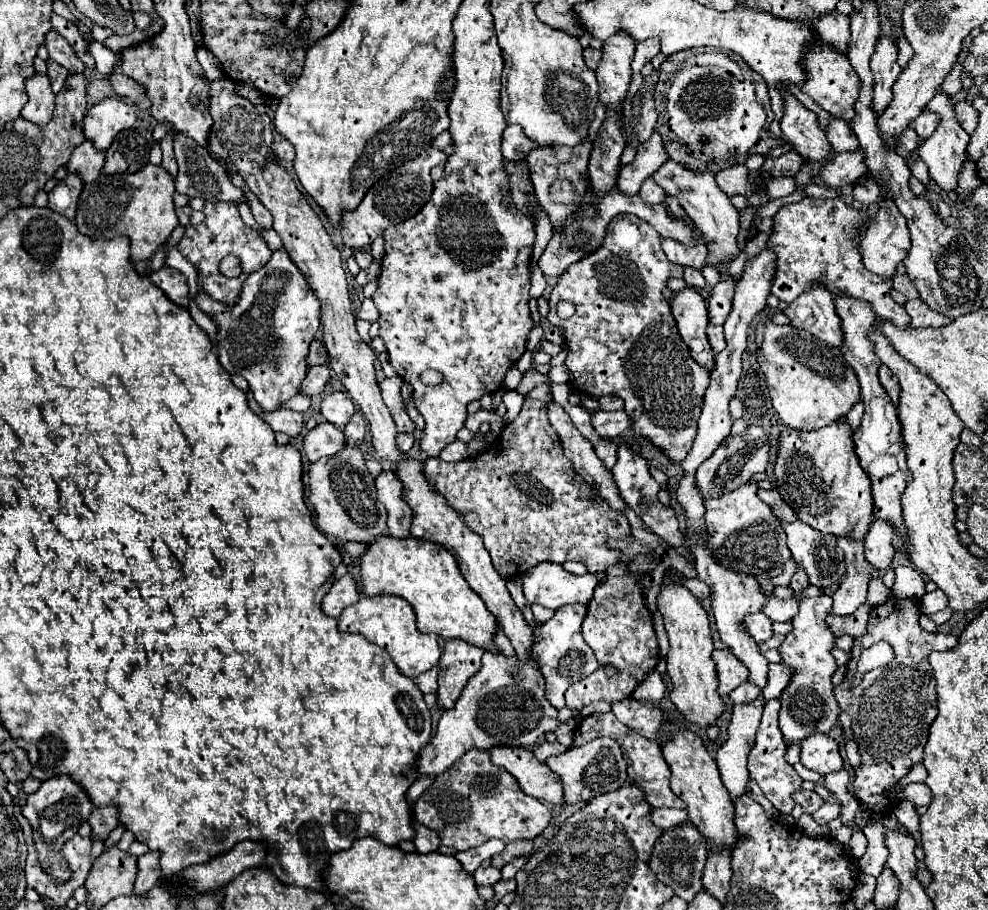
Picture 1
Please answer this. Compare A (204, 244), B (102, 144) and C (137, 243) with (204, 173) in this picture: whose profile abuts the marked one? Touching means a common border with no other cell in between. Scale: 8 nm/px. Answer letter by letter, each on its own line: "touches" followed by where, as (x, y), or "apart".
A: touches (222, 201)
B: apart
C: touches (174, 185)

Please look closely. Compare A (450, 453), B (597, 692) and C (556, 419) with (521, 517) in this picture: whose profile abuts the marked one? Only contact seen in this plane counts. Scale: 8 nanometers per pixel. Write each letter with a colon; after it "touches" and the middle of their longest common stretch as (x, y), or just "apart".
A: touches (452, 462)
B: touches (614, 549)
C: touches (574, 468)

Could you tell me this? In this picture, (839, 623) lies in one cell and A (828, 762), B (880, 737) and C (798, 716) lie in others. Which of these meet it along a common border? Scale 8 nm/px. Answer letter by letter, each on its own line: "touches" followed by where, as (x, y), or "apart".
A: apart
B: touches (866, 625)
C: touches (828, 626)

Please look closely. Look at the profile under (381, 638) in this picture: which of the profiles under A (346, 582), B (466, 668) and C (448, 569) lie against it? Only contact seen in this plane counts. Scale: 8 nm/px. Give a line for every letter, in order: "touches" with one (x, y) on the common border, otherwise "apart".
A: touches (348, 606)
B: touches (439, 657)
C: touches (411, 608)

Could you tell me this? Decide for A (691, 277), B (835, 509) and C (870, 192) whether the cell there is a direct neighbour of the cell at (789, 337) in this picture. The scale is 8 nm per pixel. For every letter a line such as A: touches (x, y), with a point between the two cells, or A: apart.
A: apart
B: touches (815, 428)
C: apart

